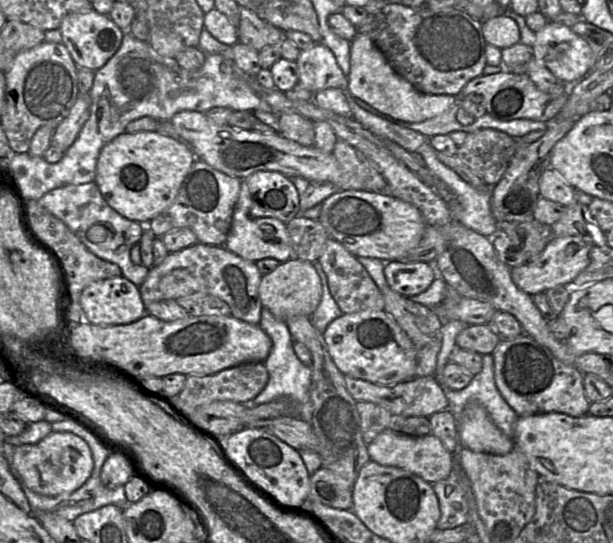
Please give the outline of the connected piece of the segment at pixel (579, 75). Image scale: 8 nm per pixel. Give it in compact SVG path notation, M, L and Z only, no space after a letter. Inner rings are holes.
M547 21L535 34L532 56L545 66L554 76L566 84L574 84L584 78L594 66L594 54L589 44L575 34L570 27Z

